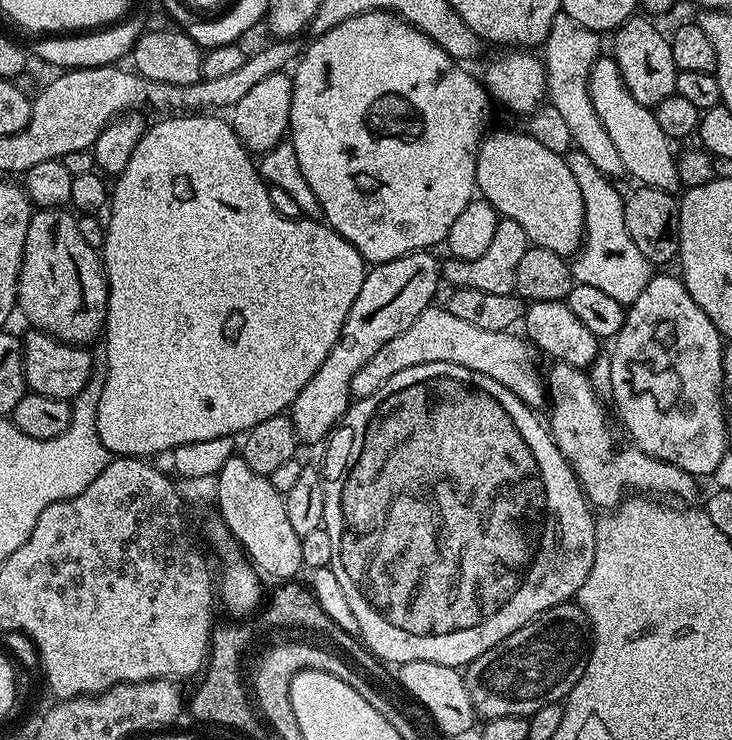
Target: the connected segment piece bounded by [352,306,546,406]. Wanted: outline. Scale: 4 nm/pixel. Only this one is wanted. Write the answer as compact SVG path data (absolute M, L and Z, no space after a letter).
M430 306L398 338L390 338L370 362L366 362L354 374L352 394L358 401L375 397L377 390L391 376L406 370L410 366L422 366L426 362L450 362L458 366L466 366L466 370L474 370L478 374L486 374L486 378L494 378L494 382L502 382L506 390L510 390L521 402L529 406L545 403L546 384L542 372L536 369L538 353L527 339L513 334L511 331L495 332L494 330L478 330L478 326L470 326L470 322L462 322L462 318L454 318L447 307Z

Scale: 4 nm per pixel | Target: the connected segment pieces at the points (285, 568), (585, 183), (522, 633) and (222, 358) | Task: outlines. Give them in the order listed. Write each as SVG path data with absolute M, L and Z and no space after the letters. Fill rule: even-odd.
M233 454L215 477L218 482L215 507L220 508L219 519L228 527L229 537L237 545L241 544L239 547L243 555L265 577L277 576L280 582L299 577L296 575L304 568L300 536L294 534L286 518L284 496L274 490L271 479L250 470L250 466L246 466L243 456L239 454Z
M580 149L567 153L565 160L577 179L584 204L584 242L571 261L572 279L577 284L595 286L610 294L610 298L618 298L620 304L631 306L651 282L654 265L642 258L638 246L634 246L634 238L630 238L630 230L626 230L625 197Z
M575 602L567 604L559 604L550 610L546 610L541 616L530 621L526 626L522 626L522 630L514 630L514 634L510 634L510 638L506 638L502 642L498 642L498 646L494 646L490 650L486 650L486 654L482 654L482 658L474 658L474 662L470 662L466 666L463 673L464 685L470 694L470 702L474 706L477 717L484 720L493 720L494 718L506 718L507 716L523 716L525 718L534 715L538 710L542 710L542 706L550 706L557 702L563 701L574 686L574 682L578 682L578 678L582 678L582 670L586 670L588 665L588 653L590 651L590 625L588 623L588 615L580 609L580 605Z
M172 114L167 118L160 118L160 121L153 128L151 125L145 131L144 137L138 142L138 146L134 146L134 150L128 155L126 170L122 170L119 176L115 177L114 183L110 188L110 207L106 212L104 246L102 249L104 274L108 277L108 323L106 325L108 373L103 373L102 376L104 385L102 386L102 394L98 398L96 429L98 430L98 438L102 438L102 446L106 446L109 454L116 458L121 456L156 458L152 456L158 455L159 452L164 452L164 454L171 453L172 449L190 442L206 442L206 438L222 438L223 436L235 437L237 434L243 434L248 429L258 426L258 422L266 422L266 418L287 413L291 409L294 398L298 398L298 394L306 386L306 382L310 382L310 378L314 378L318 366L322 366L322 362L326 362L330 350L334 350L334 342L338 342L338 338L342 334L342 326L350 314L350 306L354 306L354 298L358 298L358 290L362 290L362 282L366 275L366 261L361 256L360 251L350 242L346 242L346 238L339 236L333 228L329 228L327 223L307 218L295 220L294 218L286 218L282 214L278 214L278 210L274 210L274 205L270 203L269 185L265 184L260 176L257 161L253 159L248 149L244 147L243 142L238 138L238 134L232 129L231 123L225 117L223 120L220 116L223 115Z

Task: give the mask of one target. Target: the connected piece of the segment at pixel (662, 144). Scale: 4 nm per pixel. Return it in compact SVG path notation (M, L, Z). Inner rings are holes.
M600 56L593 64L589 76L589 94L598 118L610 135L614 148L618 150L625 173L645 187L679 193L682 185L677 172L677 157L675 151L672 152L673 143L663 133L655 113L638 103L630 94L616 61L610 56Z

